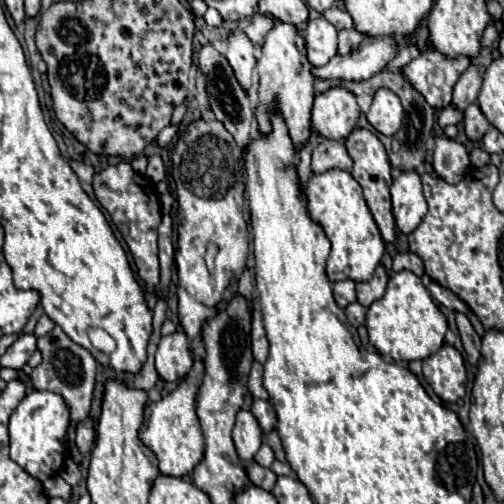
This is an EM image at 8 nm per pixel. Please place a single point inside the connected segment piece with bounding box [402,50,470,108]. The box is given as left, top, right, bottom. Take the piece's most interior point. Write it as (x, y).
(434, 77)

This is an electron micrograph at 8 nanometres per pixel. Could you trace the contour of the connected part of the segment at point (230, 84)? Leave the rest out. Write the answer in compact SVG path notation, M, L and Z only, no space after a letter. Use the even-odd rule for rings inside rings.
M206 44L206 46L200 48L198 66L200 66L200 70L206 78L206 94L208 94L208 102L210 102L210 108L212 108L216 120L220 120L226 126L226 130L234 136L234 140L242 148L246 148L246 144L252 138L252 130L254 130L254 124L252 124L254 112L252 112L252 102L250 102L246 90L236 80L232 66L228 64L228 60L212 44Z

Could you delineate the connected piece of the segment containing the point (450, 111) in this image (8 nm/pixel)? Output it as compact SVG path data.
M452 106L444 108L440 114L438 114L438 126L444 130L448 124L458 124L462 120L462 112L454 110Z

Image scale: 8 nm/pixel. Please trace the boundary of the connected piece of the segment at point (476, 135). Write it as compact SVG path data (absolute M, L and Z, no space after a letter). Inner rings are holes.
M470 104L464 112L464 132L468 136L468 140L472 142L480 142L482 136L490 130L488 120L484 118L484 114L480 112L478 104Z

